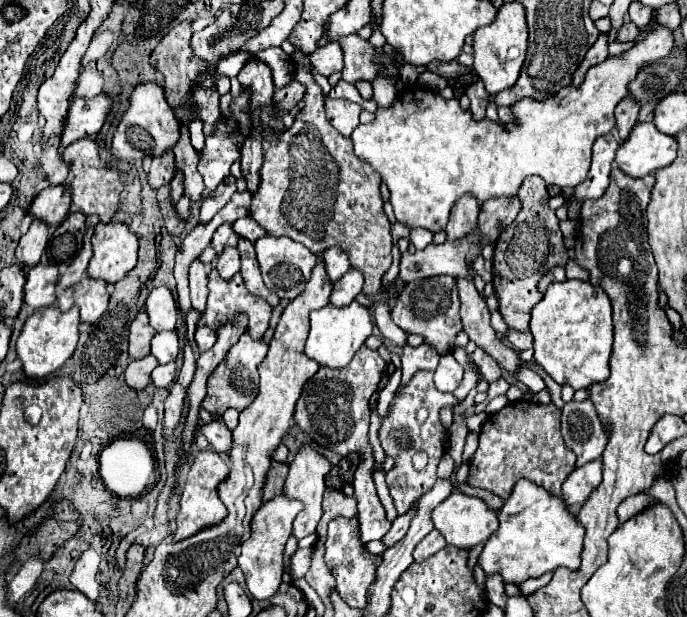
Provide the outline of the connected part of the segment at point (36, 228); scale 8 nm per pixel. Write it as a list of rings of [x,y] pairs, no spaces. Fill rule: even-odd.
[[[34,220],[28,232],[20,238],[20,244],[16,248],[16,260],[22,270],[30,270],[36,266],[46,250],[48,244],[48,226],[40,220]]]

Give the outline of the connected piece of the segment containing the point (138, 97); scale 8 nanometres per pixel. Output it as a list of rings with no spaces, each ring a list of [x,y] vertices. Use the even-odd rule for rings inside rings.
[[[144,82],[138,84],[130,94],[130,106],[122,114],[120,124],[114,132],[110,154],[116,160],[126,162],[140,162],[144,158],[156,158],[164,152],[172,150],[176,146],[176,140],[180,136],[178,132],[178,120],[174,116],[174,110],[168,106],[164,90],[156,82]]]

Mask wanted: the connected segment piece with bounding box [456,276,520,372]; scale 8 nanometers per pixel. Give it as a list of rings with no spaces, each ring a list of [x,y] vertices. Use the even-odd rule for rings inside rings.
[[[466,276],[464,280],[456,280],[458,296],[460,296],[460,316],[464,324],[464,332],[474,340],[486,354],[490,354],[504,370],[514,372],[518,364],[518,354],[502,340],[496,338],[494,328],[490,326],[490,310],[486,300],[474,286],[474,278]]]

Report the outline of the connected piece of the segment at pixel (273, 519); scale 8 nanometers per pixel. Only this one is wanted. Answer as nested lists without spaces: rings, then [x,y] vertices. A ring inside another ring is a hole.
[[[278,494],[272,500],[264,502],[252,516],[250,538],[242,544],[242,552],[238,556],[238,566],[246,576],[246,588],[252,598],[268,600],[278,590],[284,572],[284,546],[292,534],[292,520],[300,510],[300,500],[292,500],[284,494]]]

